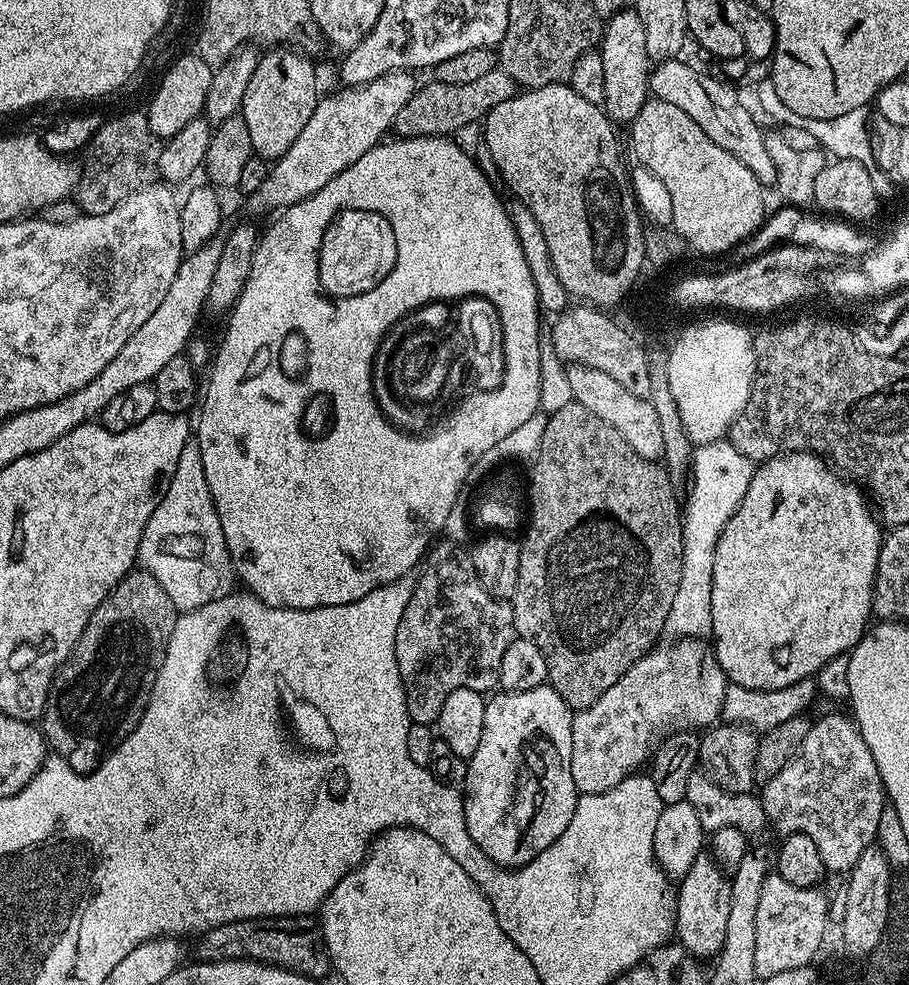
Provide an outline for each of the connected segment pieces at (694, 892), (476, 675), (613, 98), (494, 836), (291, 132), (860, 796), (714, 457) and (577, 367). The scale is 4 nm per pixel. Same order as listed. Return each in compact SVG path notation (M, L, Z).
M701 854L698 858L694 858L694 866L690 866L686 875L679 877L678 887L674 892L676 898L674 936L690 955L697 958L715 957L722 942L726 942L726 921L730 919L731 885L729 873L721 868L716 857L711 854Z
M437 543L427 553L419 569L420 577L417 575L414 580L414 594L410 594L410 602L406 602L406 610L402 613L402 622L398 622L394 638L394 654L398 658L406 710L413 724L435 725L442 702L446 702L446 694L459 688L491 693L491 688L495 689L500 682L502 654L506 654L506 646L510 646L516 636L511 603L494 598L485 590L482 582L478 582L472 557L456 545L459 543L444 543L448 544Z
M635 10L616 12L607 19L602 28L598 51L606 77L606 98L602 107L608 119L617 125L631 125L632 120L638 118L638 110L642 110L642 106L650 98L646 30L642 26L642 18L638 18Z
M551 686L521 692L501 691L499 695L493 695L486 703L486 722L478 750L467 760L468 776L462 785L466 826L470 838L482 846L495 864L520 868L538 858L570 826L570 818L574 818L578 793L570 774L573 713Z
M280 46L275 50L265 51L254 70L254 75L250 78L250 86L246 86L242 115L250 130L252 151L255 155L262 157L263 160L275 162L280 159L282 154L286 154L286 150L290 150L290 146L294 146L298 134L302 134L306 122L310 122L310 114L314 114L318 99L316 68L308 60L311 59L305 53L293 50L288 46Z
M824 716L820 721L817 719L810 734L806 734L806 742L802 742L802 750L798 750L795 758L786 762L786 767L778 775L767 780L762 791L765 817L772 821L780 816L784 830L791 829L814 838L814 846L818 846L818 854L822 854L825 869L829 873L841 874L851 872L858 858L862 858L862 850L873 847L886 807L886 793L878 766L874 766L874 758L862 734L856 729L856 721L844 716Z
M727 439L715 440L713 443L699 445L693 451L690 465L690 481L692 484L688 492L688 498L684 500L683 528L683 568L682 576L678 582L678 591L674 594L673 605L667 614L663 633L673 639L707 639L712 635L713 614L710 610L711 595L713 593L714 554L716 553L717 540L721 536L726 522L737 512L738 506L745 497L753 480L755 463L746 458Z
M573 364L568 368L570 378L570 390L575 403L586 406L590 414L602 418L606 426L614 426L626 442L630 442L630 450L647 460L659 461L664 454L664 443L662 442L662 425L658 422L658 410L653 406L651 399L638 394L630 394L622 382L610 378L597 368L591 368L585 364Z

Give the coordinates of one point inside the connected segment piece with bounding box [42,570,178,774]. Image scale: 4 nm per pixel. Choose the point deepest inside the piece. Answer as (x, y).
(98, 696)

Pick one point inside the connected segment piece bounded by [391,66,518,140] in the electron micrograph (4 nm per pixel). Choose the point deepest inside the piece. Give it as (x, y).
(436, 109)

